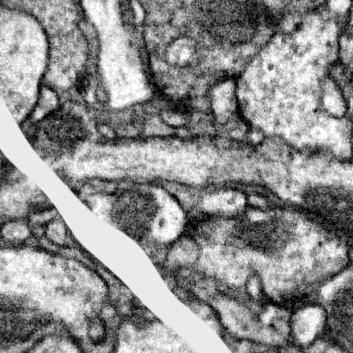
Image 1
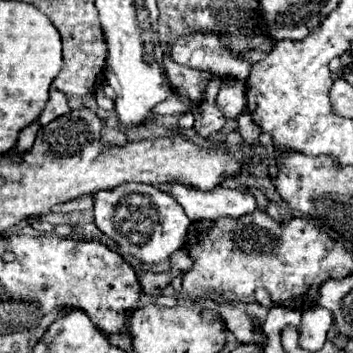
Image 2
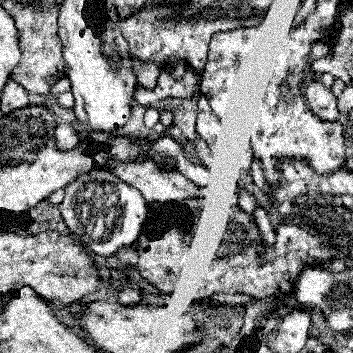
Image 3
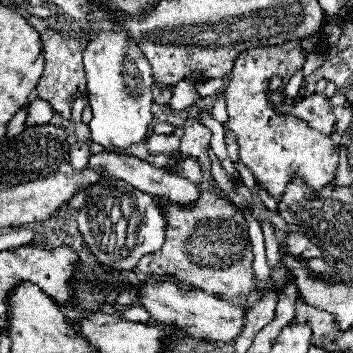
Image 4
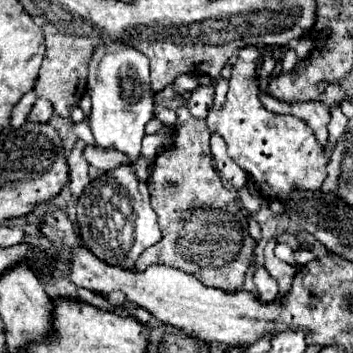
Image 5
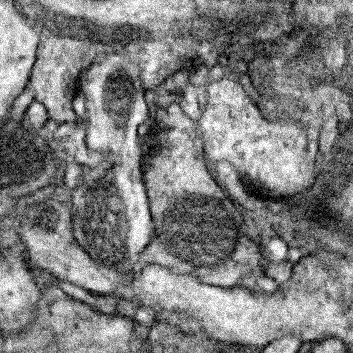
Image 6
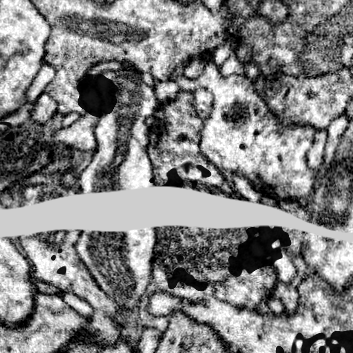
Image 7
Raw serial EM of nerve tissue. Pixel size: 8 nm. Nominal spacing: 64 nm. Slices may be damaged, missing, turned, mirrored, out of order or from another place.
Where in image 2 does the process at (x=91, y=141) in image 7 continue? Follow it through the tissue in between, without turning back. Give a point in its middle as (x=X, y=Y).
(x=197, y=204)

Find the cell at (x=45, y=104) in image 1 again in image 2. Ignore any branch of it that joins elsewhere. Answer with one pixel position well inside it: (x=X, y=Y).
(x=58, y=106)

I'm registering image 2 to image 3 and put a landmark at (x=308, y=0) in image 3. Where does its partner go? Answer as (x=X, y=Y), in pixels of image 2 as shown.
(x=332, y=4)

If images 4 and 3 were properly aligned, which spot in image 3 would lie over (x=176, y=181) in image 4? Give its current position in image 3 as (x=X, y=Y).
(x=156, y=167)

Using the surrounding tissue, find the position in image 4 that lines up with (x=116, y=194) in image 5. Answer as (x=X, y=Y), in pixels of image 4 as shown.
(x=117, y=198)

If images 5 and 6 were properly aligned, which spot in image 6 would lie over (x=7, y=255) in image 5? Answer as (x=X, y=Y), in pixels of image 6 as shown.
(x=3, y=257)

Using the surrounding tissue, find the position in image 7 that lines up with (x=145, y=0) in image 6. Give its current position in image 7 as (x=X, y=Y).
(x=154, y=0)

